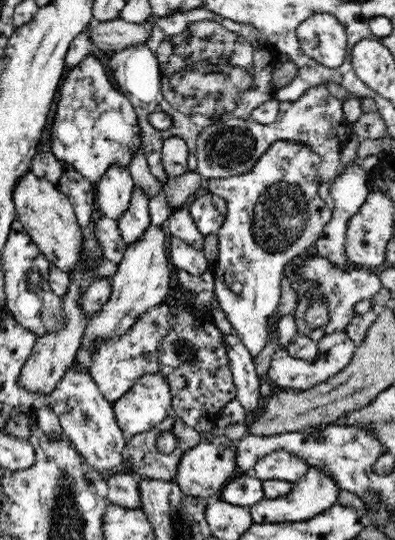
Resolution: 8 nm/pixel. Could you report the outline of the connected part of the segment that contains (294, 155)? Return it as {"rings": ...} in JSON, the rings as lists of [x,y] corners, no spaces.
{"rings":[[[279,140],[266,150],[261,158],[242,175],[212,178],[205,181],[206,191],[222,197],[228,204],[228,215],[217,231],[218,259],[210,266],[214,275],[215,305],[226,314],[226,319],[234,327],[252,357],[264,350],[269,341],[271,324],[268,319],[280,303],[284,269],[290,261],[304,255],[315,245],[322,228],[330,221],[333,211],[326,207],[318,195],[319,182],[316,181],[320,156],[310,146],[291,140]]]}

